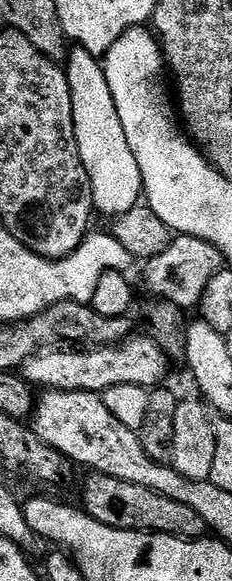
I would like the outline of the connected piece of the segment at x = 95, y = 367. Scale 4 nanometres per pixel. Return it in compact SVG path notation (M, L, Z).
M136 333L119 345L95 349L45 349L23 363L22 375L33 388L44 391L95 391L102 393L114 385L138 385L155 389L165 382L170 360L147 334Z

